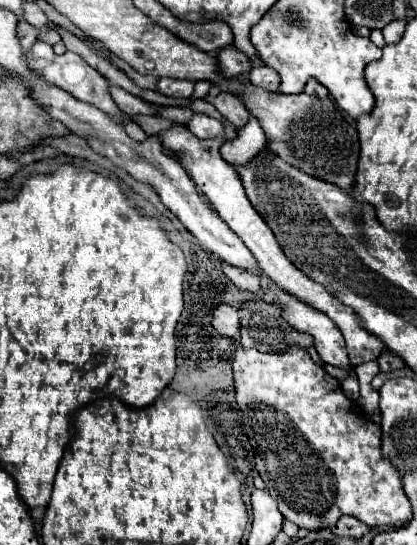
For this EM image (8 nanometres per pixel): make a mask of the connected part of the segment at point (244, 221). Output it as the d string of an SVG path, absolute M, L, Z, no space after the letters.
M182 125L172 127L168 131L162 131L160 137L162 137L162 145L166 149L172 149L174 153L180 155L180 159L182 159L180 163L184 165L188 175L202 189L202 193L210 199L210 203L214 205L218 215L228 223L228 227L246 243L246 247L250 249L250 253L258 261L262 273L272 283L282 287L286 293L298 297L300 301L306 301L306 305L310 305L312 309L318 309L320 313L326 313L334 321L334 325L346 335L344 339L346 339L346 347L348 347L348 356L351 363L360 365L360 363L377 359L382 351L386 349L382 345L382 341L378 337L372 337L366 329L362 328L358 315L350 307L342 305L342 301L338 301L330 291L322 289L322 285L318 285L316 281L310 281L310 277L300 273L300 269L294 263L290 263L290 259L282 253L282 247L278 245L272 229L266 225L266 221L260 217L260 213L254 211L254 207L250 205L250 199L246 197L246 193L242 189L242 181L238 177L238 171L220 157L218 147L224 143L224 137L202 141L202 139L194 137Z

